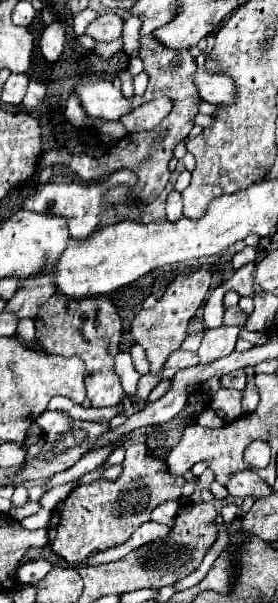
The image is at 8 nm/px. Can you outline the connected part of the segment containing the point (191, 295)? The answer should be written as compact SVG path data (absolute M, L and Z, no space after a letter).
M197 269L191 273L181 273L165 291L165 295L157 301L157 305L153 309L141 309L137 313L137 317L133 319L131 325L131 337L135 343L143 345L143 349L147 351L147 359L151 363L151 373L159 373L165 359L177 351L183 343L183 339L187 337L187 323L195 317L197 309L201 307L201 303L207 297L209 291L209 283L211 283L211 273L209 269Z

